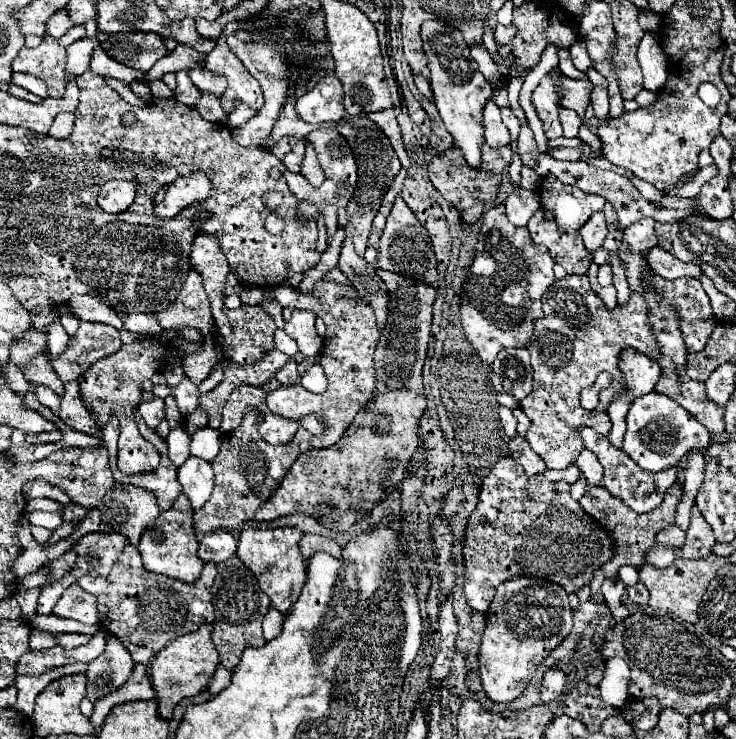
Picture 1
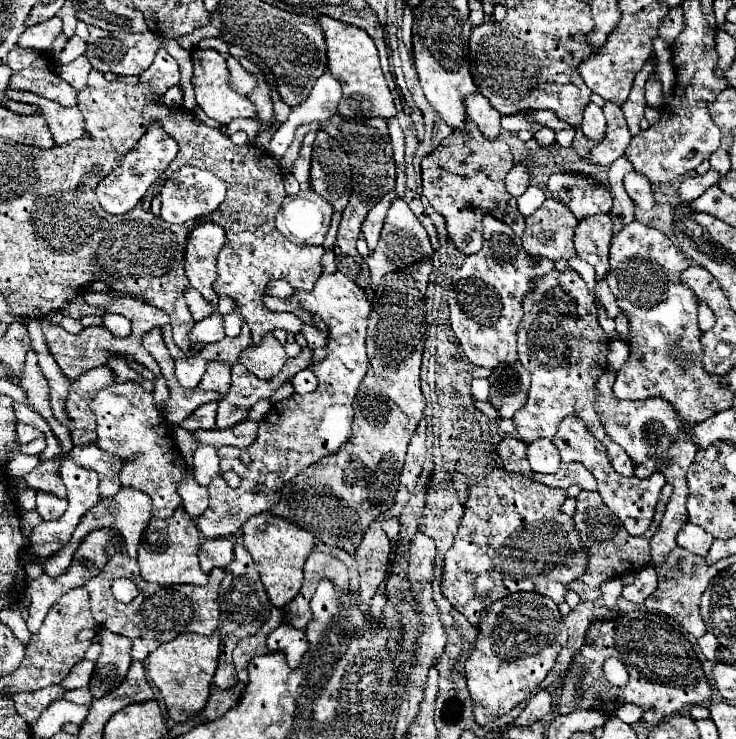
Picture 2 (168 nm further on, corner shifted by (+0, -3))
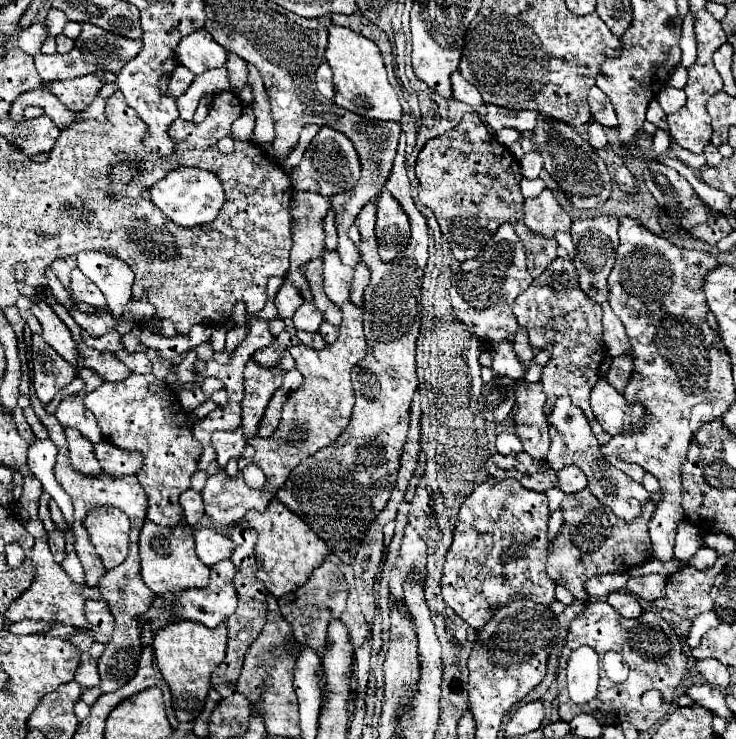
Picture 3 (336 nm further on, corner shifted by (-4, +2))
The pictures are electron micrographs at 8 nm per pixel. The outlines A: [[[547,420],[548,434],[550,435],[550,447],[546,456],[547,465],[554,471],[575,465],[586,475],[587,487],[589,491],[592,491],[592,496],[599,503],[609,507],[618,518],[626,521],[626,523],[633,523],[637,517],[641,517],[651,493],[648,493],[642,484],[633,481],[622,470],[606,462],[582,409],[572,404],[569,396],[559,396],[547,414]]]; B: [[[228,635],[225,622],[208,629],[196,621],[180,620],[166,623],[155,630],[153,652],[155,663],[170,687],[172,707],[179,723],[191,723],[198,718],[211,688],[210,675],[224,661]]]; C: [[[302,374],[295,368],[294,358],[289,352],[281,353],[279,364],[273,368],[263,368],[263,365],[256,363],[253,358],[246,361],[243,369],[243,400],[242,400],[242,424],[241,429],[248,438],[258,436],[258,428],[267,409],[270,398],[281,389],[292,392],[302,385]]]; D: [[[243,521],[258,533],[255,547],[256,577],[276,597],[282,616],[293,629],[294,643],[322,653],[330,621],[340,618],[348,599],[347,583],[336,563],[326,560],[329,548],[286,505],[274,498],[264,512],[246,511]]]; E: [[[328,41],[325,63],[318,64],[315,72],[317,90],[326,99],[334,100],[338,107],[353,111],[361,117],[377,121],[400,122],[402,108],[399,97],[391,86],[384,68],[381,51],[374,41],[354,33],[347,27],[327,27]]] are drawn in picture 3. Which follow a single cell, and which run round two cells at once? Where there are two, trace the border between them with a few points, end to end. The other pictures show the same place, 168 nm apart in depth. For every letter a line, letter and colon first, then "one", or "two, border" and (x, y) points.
A: one
B: one
C: two, border (295, 368), (290, 369), (282, 377), (280, 388)
D: two, border (325, 560), (310, 574), (304, 583), (277, 599)
E: two, border (326, 61), (332, 73), (333, 99)

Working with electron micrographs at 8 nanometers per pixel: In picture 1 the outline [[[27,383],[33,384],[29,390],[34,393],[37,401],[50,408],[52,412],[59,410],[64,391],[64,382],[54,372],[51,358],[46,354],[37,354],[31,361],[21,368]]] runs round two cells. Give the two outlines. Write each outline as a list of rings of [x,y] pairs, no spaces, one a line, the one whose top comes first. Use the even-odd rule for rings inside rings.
[[[37,354],[31,361],[27,362],[21,368],[27,383],[43,385],[54,391],[54,394],[61,396],[64,391],[64,382],[61,381],[58,374],[54,372],[51,358],[46,354]]]
[[[33,384],[29,387],[29,390],[34,393],[37,401],[44,405],[44,407],[50,408],[52,412],[57,412],[59,410],[59,404],[62,402],[61,396],[54,394],[54,391],[43,387],[43,385]]]

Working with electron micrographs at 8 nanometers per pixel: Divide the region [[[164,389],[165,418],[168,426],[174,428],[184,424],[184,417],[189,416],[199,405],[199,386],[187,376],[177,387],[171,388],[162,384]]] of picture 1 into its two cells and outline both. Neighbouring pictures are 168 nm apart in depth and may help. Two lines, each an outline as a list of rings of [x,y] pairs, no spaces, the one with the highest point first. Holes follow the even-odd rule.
[[[187,376],[182,379],[177,387],[171,388],[167,384],[162,384],[162,389],[164,389],[164,394],[176,398],[177,407],[184,417],[193,413],[199,405],[199,396],[201,395],[199,386],[196,386]]]
[[[164,395],[165,401],[165,418],[168,421],[168,426],[174,428],[184,424],[184,416],[180,414],[180,410],[177,407],[176,398],[171,395]]]

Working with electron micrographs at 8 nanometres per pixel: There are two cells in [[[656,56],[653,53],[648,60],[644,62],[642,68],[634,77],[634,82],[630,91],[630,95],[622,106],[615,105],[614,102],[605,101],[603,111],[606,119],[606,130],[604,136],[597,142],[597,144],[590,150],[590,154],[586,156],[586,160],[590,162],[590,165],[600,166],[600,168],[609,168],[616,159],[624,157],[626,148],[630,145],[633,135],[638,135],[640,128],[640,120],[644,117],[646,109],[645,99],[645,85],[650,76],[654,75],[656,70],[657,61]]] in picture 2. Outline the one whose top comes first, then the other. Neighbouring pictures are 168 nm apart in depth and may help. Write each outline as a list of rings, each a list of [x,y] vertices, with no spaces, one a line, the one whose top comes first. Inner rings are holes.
[[[653,53],[648,60],[644,62],[642,68],[634,77],[630,95],[628,95],[626,102],[621,106],[624,115],[626,115],[626,121],[630,133],[633,135],[638,135],[641,130],[640,120],[644,117],[644,112],[647,106],[645,99],[645,85],[648,78],[654,75],[657,66],[656,60],[656,56]]]
[[[605,101],[603,111],[606,119],[605,134],[590,150],[586,160],[590,165],[609,168],[616,159],[624,157],[633,134],[630,133],[626,115],[620,106],[615,105],[614,102]]]

